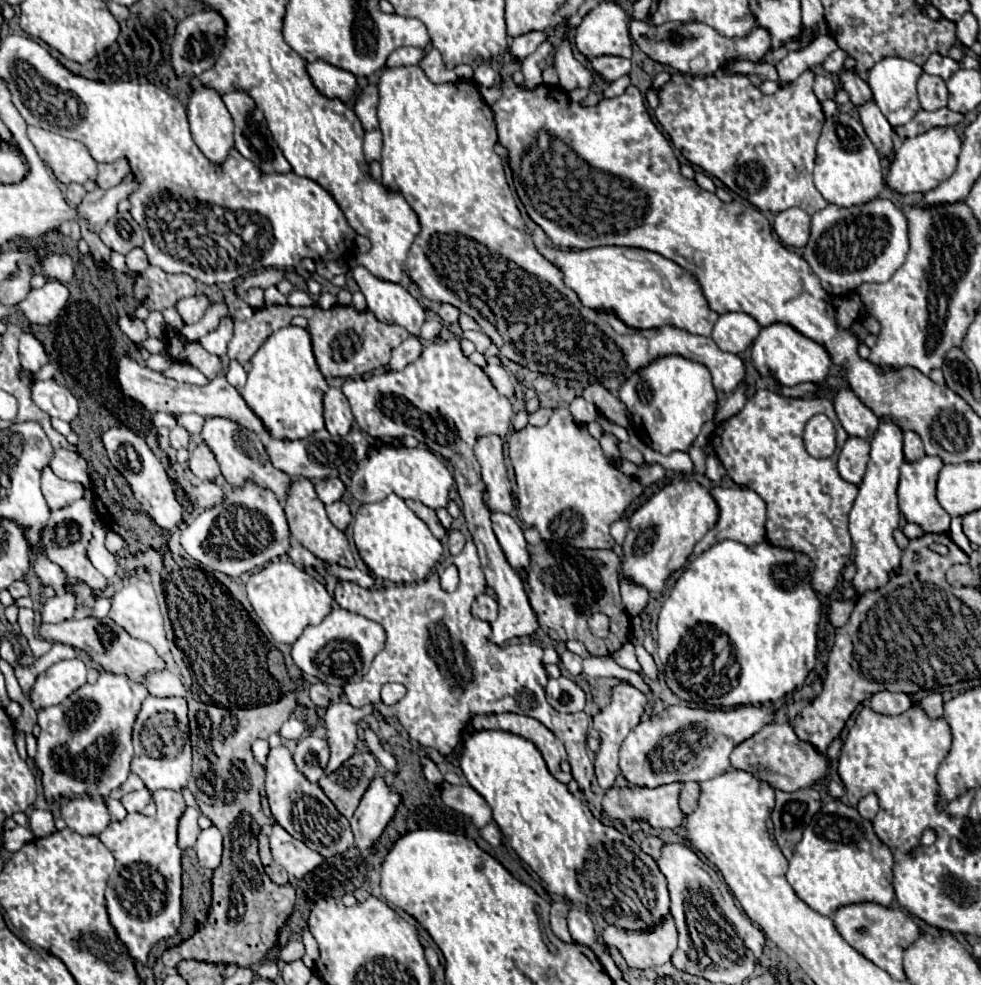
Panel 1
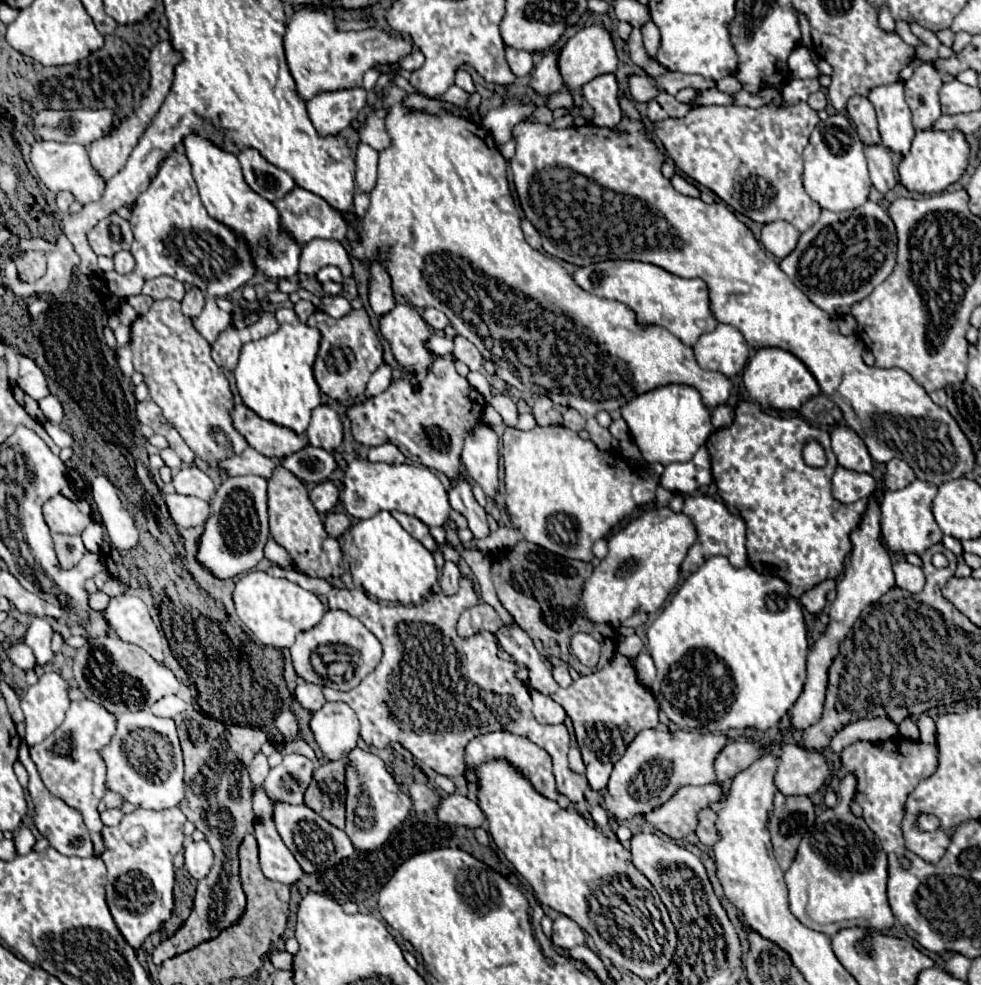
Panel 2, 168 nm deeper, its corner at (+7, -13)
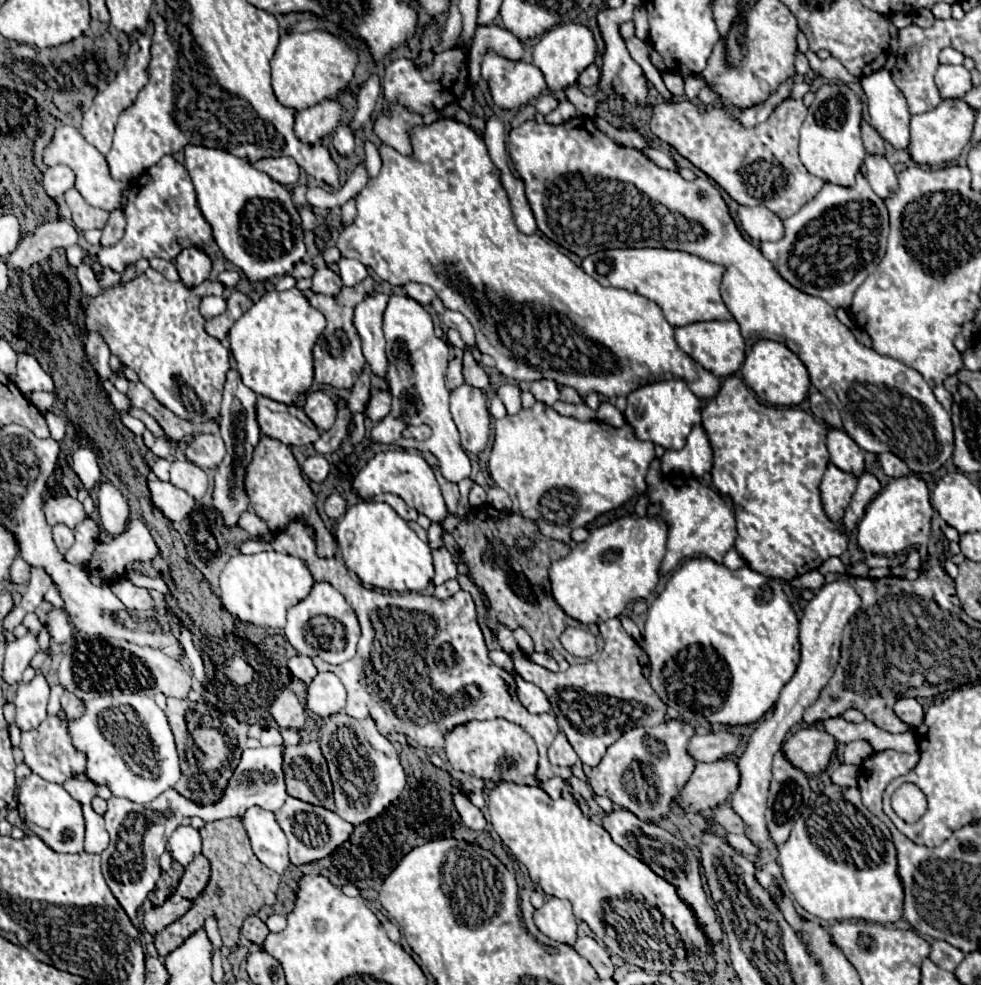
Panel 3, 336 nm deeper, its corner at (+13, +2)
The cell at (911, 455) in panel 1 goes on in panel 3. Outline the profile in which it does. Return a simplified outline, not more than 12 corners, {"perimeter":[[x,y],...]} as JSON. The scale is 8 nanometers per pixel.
{"perimeter":[[891,452],[879,454],[883,472],[891,478],[909,474],[907,464]]}

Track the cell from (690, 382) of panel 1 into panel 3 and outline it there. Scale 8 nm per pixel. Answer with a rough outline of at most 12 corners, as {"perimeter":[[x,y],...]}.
{"perimeter":[[673,378],[633,390],[623,414],[639,440],[681,450],[701,400]]}

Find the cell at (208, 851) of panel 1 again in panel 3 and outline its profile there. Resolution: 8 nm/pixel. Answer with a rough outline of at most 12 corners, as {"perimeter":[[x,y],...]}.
{"perimeter":[[179,826],[169,846],[173,860],[187,866],[201,854],[201,836]]}

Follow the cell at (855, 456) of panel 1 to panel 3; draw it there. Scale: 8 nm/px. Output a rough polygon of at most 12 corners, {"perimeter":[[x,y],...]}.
{"perimeter":[[827,466],[821,498],[831,520],[839,520],[859,478]]}

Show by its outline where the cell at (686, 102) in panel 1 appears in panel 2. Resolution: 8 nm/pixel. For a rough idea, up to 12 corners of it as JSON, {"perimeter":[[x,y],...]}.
{"perimeter":[[805,101],[653,123],[687,177],[761,225],[821,215]]}

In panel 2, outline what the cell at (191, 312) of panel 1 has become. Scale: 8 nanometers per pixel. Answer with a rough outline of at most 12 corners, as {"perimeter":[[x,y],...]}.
{"perimeter":[[199,287],[185,293],[181,305],[185,315],[197,317],[205,305]]}

